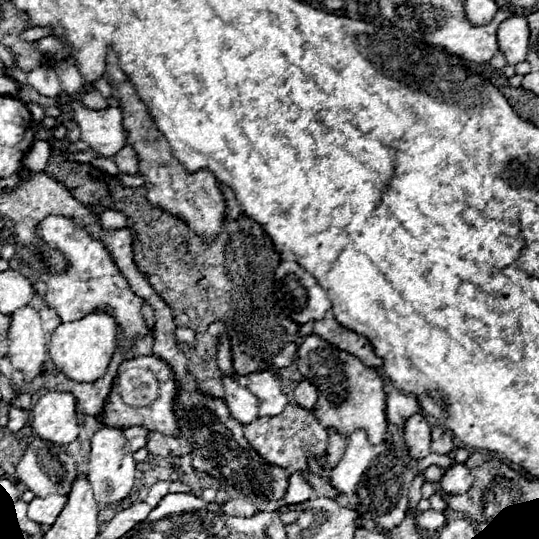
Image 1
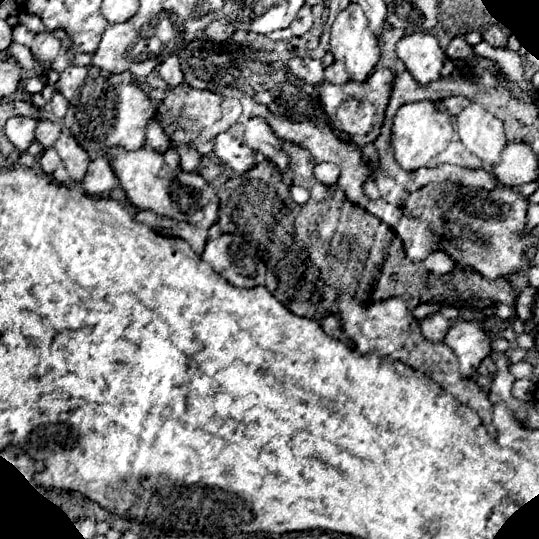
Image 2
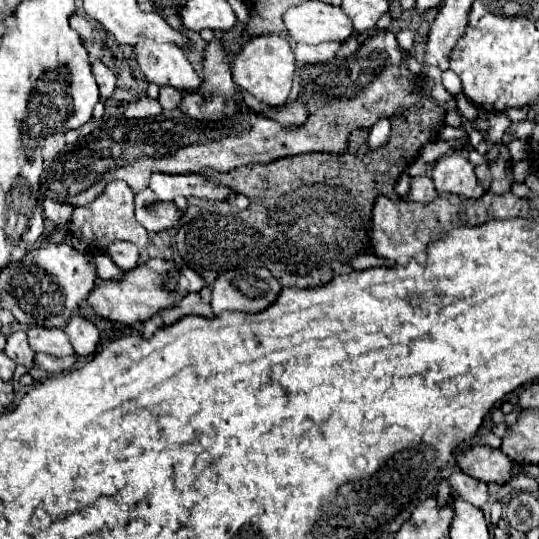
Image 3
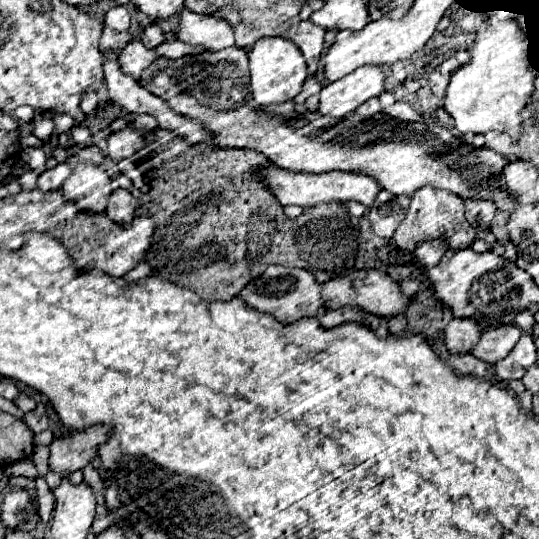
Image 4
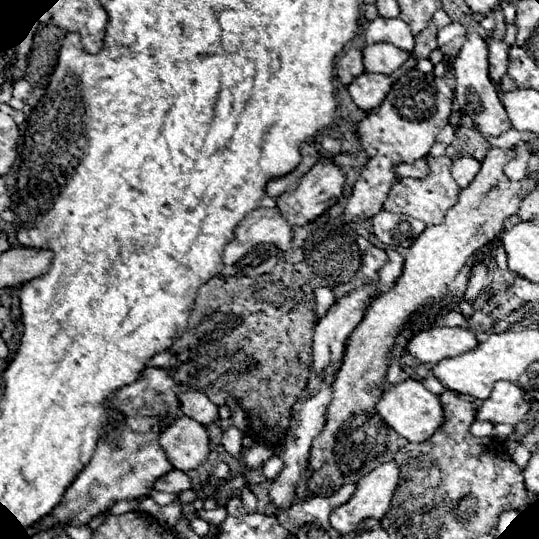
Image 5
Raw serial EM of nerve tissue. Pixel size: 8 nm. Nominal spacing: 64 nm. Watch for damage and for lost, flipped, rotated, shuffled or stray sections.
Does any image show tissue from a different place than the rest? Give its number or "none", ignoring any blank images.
none

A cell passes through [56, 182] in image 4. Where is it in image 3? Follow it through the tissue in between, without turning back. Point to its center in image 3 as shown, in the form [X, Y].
[483, 172]

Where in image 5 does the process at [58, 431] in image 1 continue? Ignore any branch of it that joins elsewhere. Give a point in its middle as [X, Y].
[505, 404]

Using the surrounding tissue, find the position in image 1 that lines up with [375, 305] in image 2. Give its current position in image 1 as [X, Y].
[181, 202]

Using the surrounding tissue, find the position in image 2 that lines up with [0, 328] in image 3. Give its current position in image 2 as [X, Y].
[45, 109]

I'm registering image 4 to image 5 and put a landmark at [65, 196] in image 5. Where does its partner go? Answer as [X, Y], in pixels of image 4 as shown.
[168, 462]

